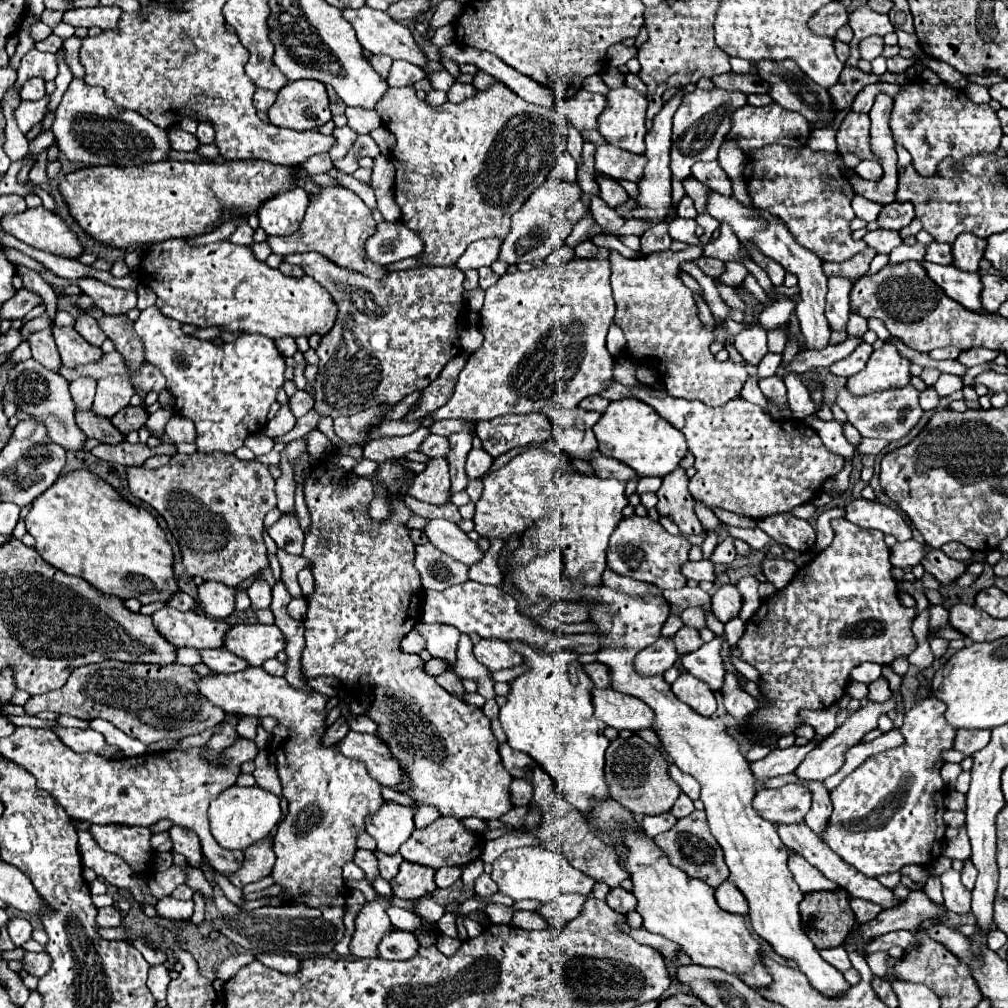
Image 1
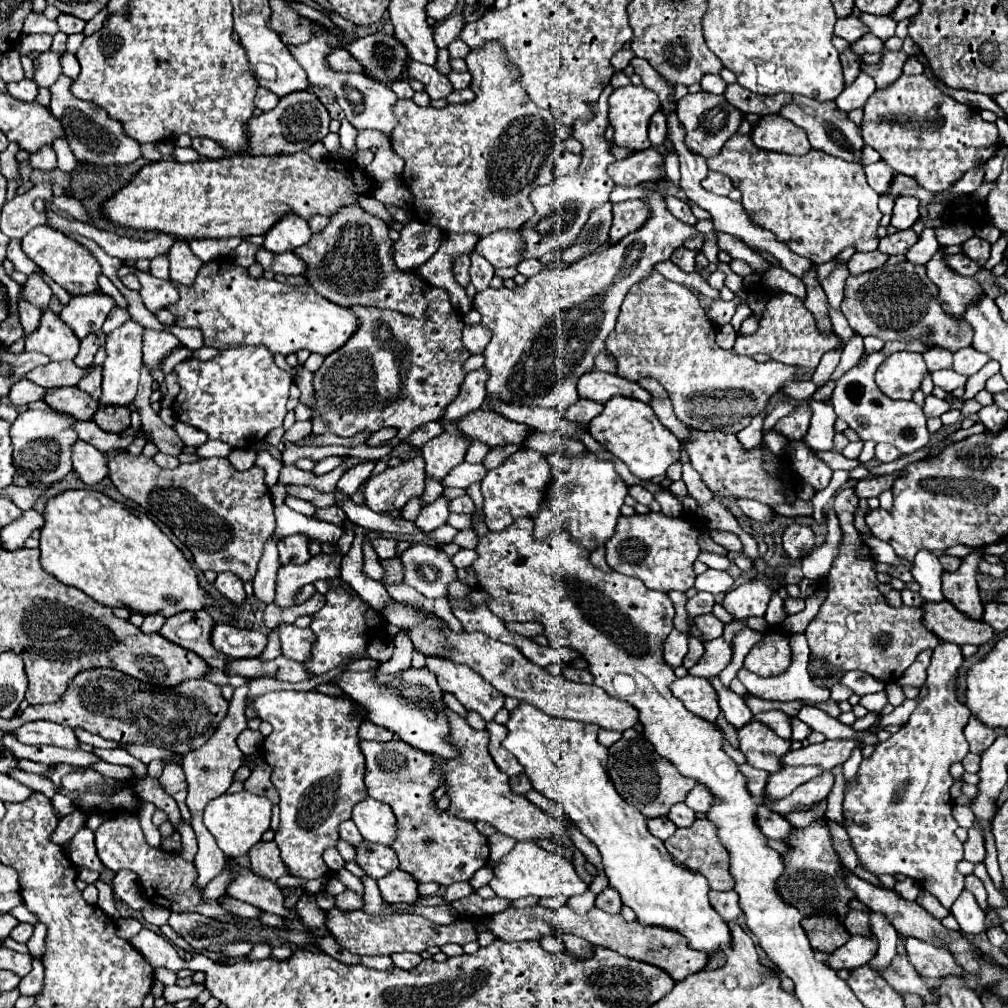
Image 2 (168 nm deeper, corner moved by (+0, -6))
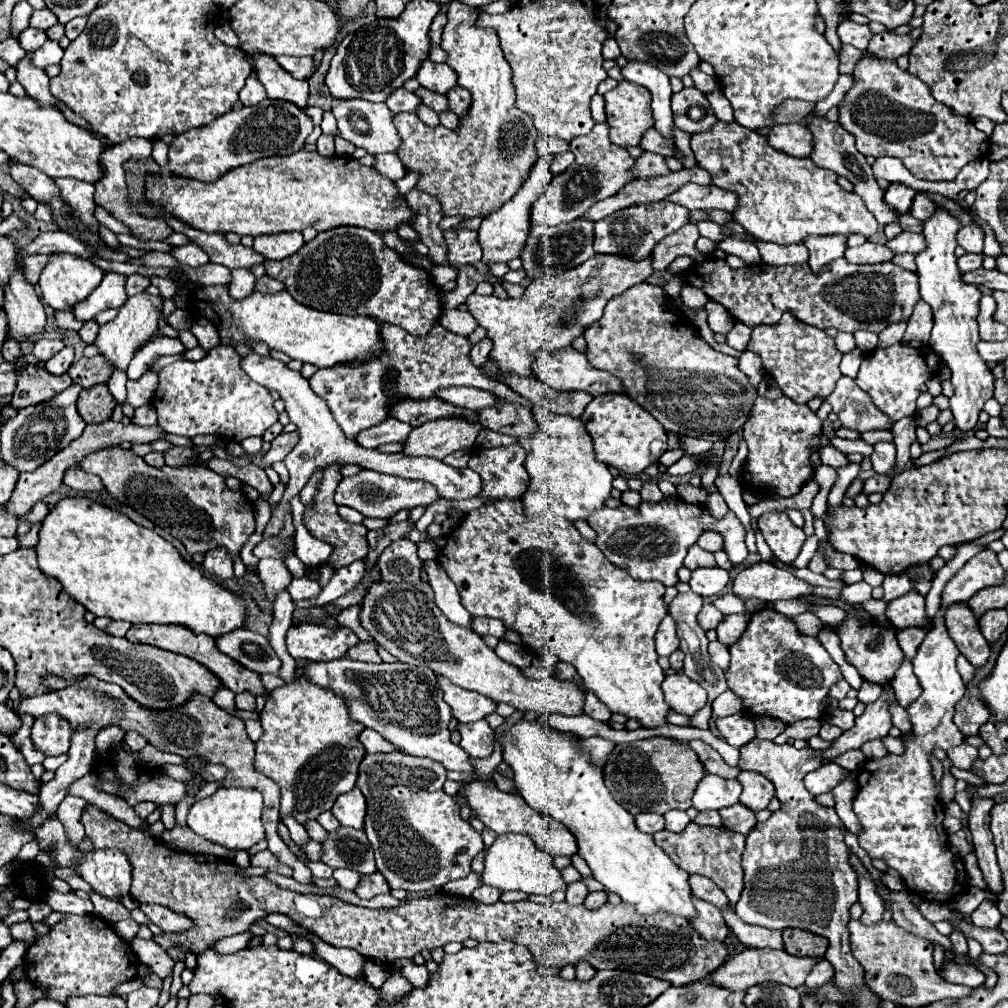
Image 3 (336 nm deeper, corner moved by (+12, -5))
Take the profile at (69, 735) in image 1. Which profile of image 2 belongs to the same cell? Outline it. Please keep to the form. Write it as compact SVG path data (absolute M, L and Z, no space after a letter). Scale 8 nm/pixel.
M31 721L23 723L15 731L15 739L27 745L57 745L67 749L77 749L75 731L71 727L63 727L51 721Z

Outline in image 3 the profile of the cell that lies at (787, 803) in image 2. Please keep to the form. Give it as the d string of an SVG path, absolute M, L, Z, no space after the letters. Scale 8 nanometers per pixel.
M827 762L827 764L821 764L815 772L807 774L803 784L805 788L811 792L811 794L825 794L825 792L831 792L833 786L845 776L849 774L847 770L843 770L841 766L837 766L835 762Z

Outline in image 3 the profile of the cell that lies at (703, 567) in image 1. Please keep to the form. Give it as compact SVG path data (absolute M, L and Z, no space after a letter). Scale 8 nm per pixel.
M715 566L715 568L697 568L691 574L689 586L695 594L701 594L703 598L715 596L719 592L723 592L723 588L729 582L729 572Z

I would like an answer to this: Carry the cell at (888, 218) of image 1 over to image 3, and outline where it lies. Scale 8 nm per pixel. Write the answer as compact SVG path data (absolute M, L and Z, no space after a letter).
M891 184L885 192L885 202L899 214L907 214L911 208L911 202L915 198L915 190L907 188L903 184Z

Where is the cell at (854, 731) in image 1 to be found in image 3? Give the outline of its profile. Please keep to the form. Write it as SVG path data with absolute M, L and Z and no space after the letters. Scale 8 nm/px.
M741 772L737 780L743 786L743 792L741 792L739 802L745 804L747 808L751 808L753 812L767 808L769 800L775 796L773 784L763 774L757 774L757 772Z

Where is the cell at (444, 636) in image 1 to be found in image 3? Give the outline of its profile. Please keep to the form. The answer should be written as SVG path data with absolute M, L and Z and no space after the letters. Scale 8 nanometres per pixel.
M437 676L437 682L441 690L445 692L445 702L451 707L452 714L459 722L477 722L483 720L487 714L495 712L497 704L473 690L465 690L461 686L455 686L445 676Z

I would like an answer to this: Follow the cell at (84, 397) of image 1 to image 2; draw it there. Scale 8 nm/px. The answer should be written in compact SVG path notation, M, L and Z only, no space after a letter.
M93 363L91 369L85 373L83 381L79 381L77 387L87 391L95 401L99 401L99 397L101 397L101 365Z

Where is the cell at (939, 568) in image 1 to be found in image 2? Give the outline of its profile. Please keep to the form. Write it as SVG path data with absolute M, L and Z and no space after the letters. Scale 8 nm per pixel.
M973 553L963 559L963 565L955 573L943 573L943 595L947 601L951 601L961 613L967 613L967 617L981 619L983 617L983 603L979 597L977 581L975 581L975 569L979 565L981 555Z

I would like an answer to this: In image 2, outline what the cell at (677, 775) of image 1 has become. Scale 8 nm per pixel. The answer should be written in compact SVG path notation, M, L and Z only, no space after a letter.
M695 785L695 789L687 795L687 805L697 811L697 813L707 813L707 809L711 809L711 801L715 801L715 797L711 797L711 791L705 785Z

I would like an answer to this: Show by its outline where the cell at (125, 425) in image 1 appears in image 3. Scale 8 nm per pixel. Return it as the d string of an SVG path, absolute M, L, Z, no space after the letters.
M97 384L91 390L83 390L77 400L77 410L87 424L101 424L111 418L115 398L109 394L105 384Z

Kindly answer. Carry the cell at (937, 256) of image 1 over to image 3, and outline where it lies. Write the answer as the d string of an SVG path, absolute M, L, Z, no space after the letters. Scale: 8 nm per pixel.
M963 254L959 260L957 260L957 266L961 272L969 272L969 270L975 270L981 266L981 260L983 260L983 254Z

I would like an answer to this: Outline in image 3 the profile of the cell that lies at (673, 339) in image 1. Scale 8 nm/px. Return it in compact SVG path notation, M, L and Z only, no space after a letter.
M641 282L631 286L627 292L613 296L605 306L601 320L591 324L583 336L587 340L585 356L591 366L617 376L625 386L625 394L643 406L653 418L657 418L667 432L715 442L725 434L731 434L727 430L731 422L737 422L733 426L739 430L749 418L753 402L757 400L757 390L749 384L749 376L739 370L739 360L709 346L697 328L685 316L681 316L681 312L673 310L671 298L657 284Z

